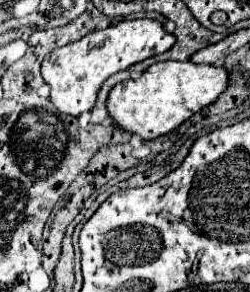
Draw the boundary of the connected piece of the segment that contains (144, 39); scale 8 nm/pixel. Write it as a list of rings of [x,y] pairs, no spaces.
[[[133,19],[113,23],[107,29],[93,31],[83,39],[55,49],[45,57],[41,65],[41,75],[51,87],[51,103],[67,115],[79,117],[93,109],[101,85],[115,73],[141,63],[153,55],[165,53],[175,45],[175,35],[167,33],[163,25],[155,19]]]

